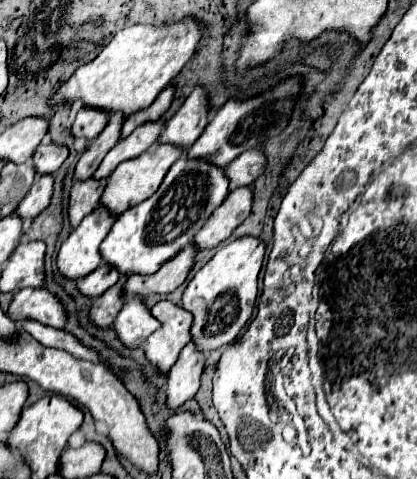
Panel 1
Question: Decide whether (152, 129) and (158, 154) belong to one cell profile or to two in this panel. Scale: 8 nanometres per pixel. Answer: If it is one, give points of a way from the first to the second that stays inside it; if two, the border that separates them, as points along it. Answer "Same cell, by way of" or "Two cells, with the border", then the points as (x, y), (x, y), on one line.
Two cells, with the border (108, 177), (121, 163), (140, 156), (142, 152), (145, 152), (157, 143)

